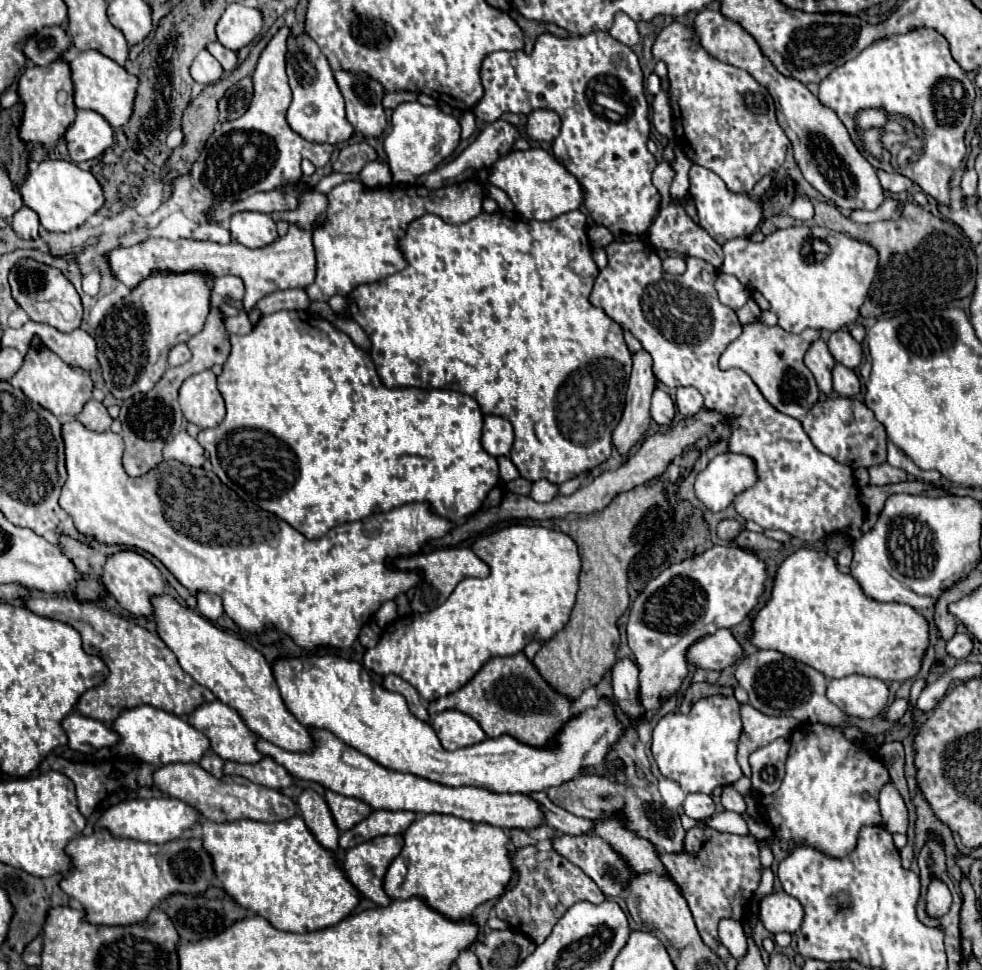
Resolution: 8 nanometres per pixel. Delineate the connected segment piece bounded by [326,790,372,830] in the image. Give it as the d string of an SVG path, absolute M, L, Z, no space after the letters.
M326 790L326 802L330 806L330 812L336 820L336 826L340 830L350 830L352 826L356 826L358 822L362 822L370 812L372 808L358 800L358 798L348 798L348 796L342 796L342 794L336 794L332 790Z

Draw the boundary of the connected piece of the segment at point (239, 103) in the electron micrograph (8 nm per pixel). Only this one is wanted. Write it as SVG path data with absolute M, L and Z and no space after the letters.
M250 76L242 78L240 82L236 82L218 104L220 122L240 118L248 110L248 106L252 104L252 92L254 92L254 86L252 86L252 78Z

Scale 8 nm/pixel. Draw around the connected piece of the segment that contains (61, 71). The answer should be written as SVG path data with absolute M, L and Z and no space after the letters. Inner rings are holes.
M56 58L50 66L28 66L20 80L18 80L18 94L24 102L24 118L20 124L20 138L28 144L42 144L42 146L56 146L58 138L64 136L66 128L74 122L76 106L74 106L74 86L72 86L72 70L66 60ZM62 92L66 94L64 98Z

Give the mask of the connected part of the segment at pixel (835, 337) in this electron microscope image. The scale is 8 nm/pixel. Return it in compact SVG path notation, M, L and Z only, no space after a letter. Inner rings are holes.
M848 330L832 332L828 340L828 350L834 356L834 360L846 368L858 368L862 362L862 348L860 344L850 336Z

